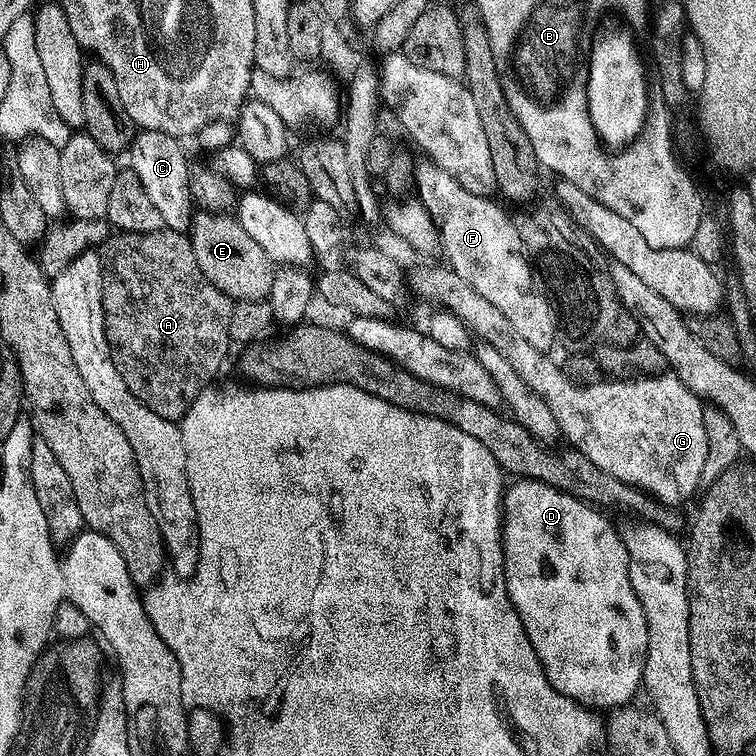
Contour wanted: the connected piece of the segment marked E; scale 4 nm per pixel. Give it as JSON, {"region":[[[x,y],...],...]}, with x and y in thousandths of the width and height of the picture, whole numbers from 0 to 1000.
{"region":[[[291,278],[261,279],[254,288],[251,316],[262,357],[267,357],[270,366],[294,384],[294,389],[306,392],[308,398],[348,397],[357,389],[365,361],[362,347],[352,331],[347,331],[325,304],[320,304],[311,284]]]}

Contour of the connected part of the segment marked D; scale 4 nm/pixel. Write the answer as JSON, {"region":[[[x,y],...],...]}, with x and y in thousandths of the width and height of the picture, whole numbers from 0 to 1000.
{"region":[[[679,634],[671,642],[667,653],[667,669],[664,673],[667,763],[669,765],[672,784],[677,792],[677,800],[685,807],[685,817],[690,817],[690,828],[701,844],[701,854],[706,854],[706,865],[712,865],[728,907],[733,907],[733,913],[738,913],[745,921],[751,921],[759,927],[762,927],[762,873],[772,873],[772,862],[778,862],[778,868],[794,868],[794,873],[799,873],[799,868],[804,868],[804,873],[815,873],[815,862],[804,862],[804,857],[847,857],[847,862],[854,862],[857,858],[854,812],[847,804],[844,786],[839,786],[839,775],[833,772],[831,729],[825,721],[825,710],[817,702],[817,698],[813,698],[798,680],[800,681],[792,671],[769,661],[765,656],[755,656],[742,646],[734,646],[716,635]]]}

